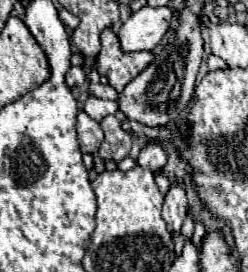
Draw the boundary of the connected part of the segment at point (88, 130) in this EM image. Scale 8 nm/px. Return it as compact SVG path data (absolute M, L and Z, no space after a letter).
M85 111L77 113L77 137L79 137L79 147L83 153L95 153L103 141L103 131L95 119L91 119Z

